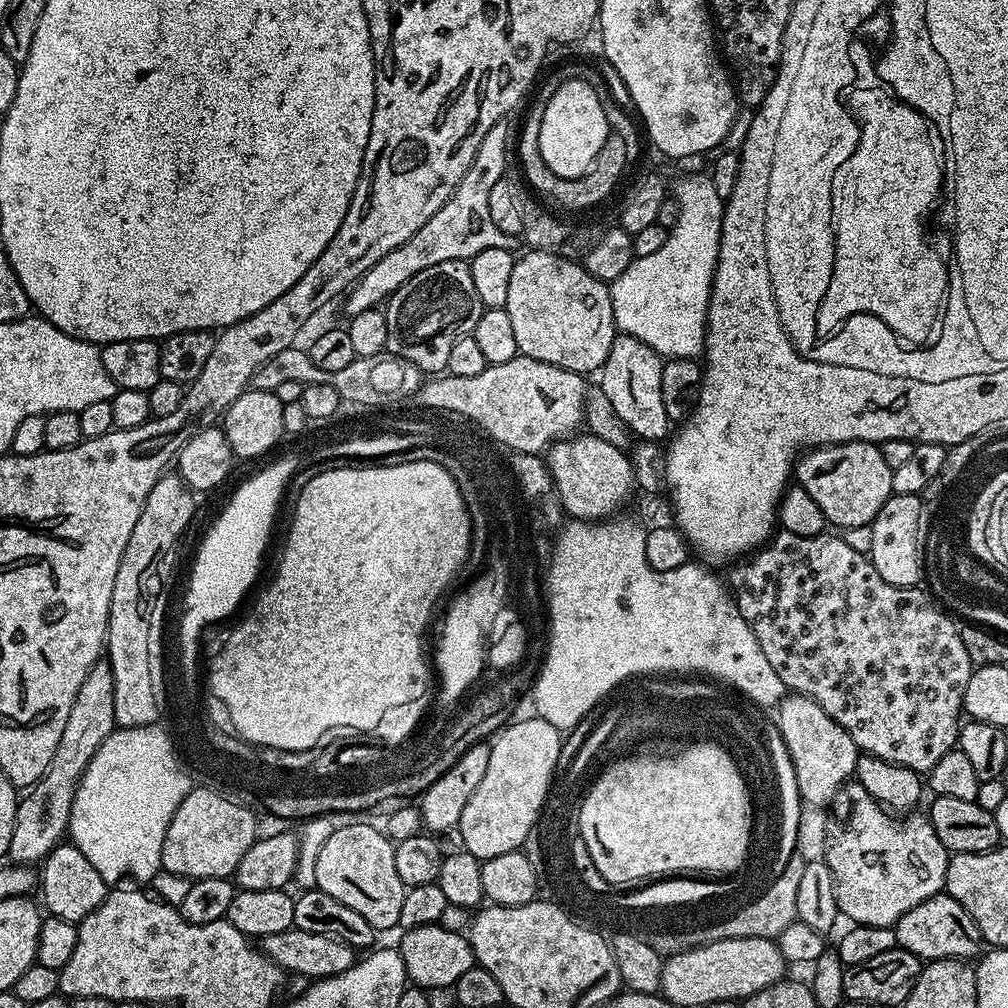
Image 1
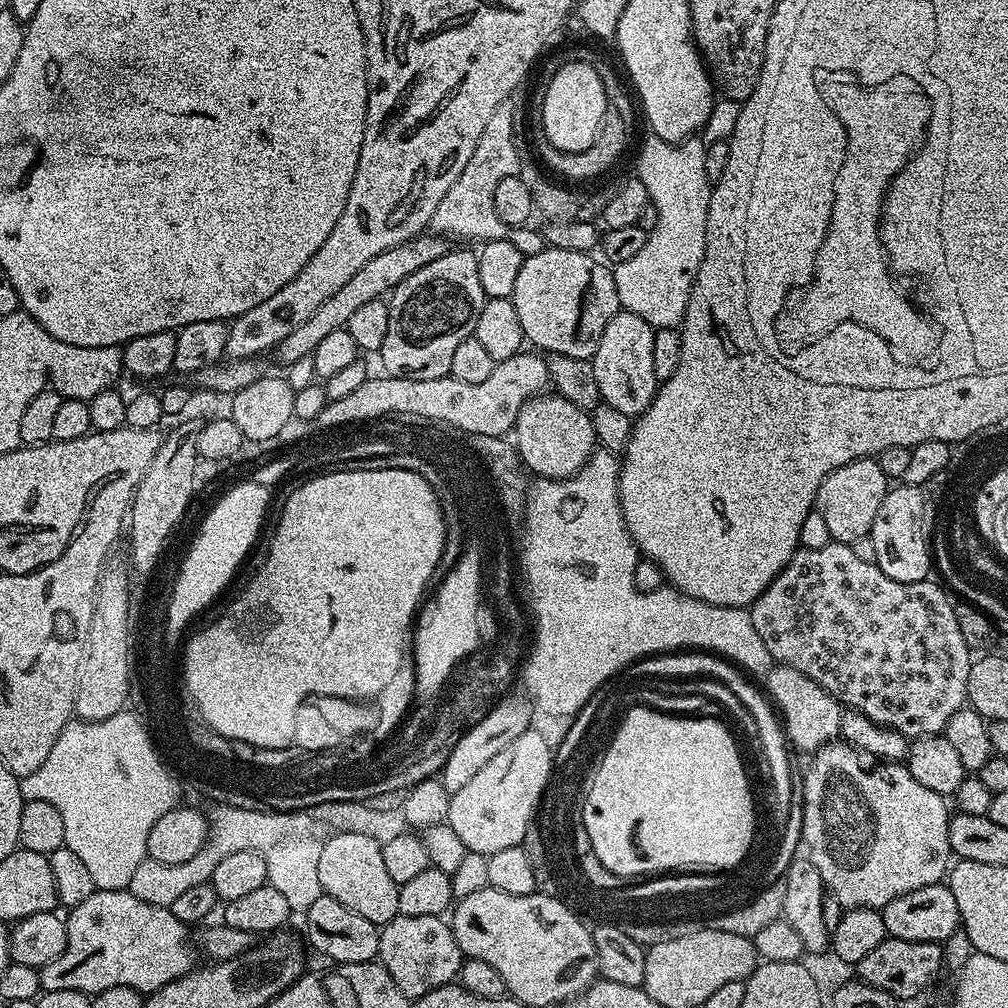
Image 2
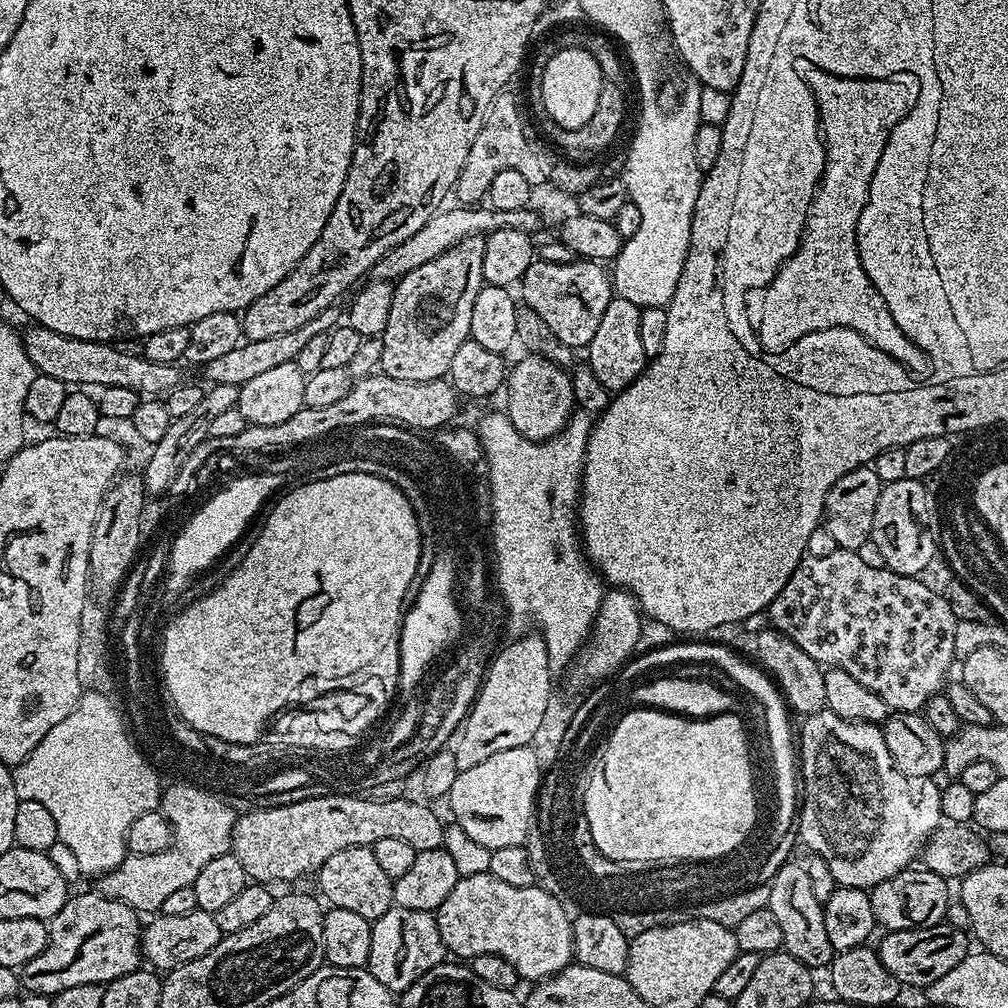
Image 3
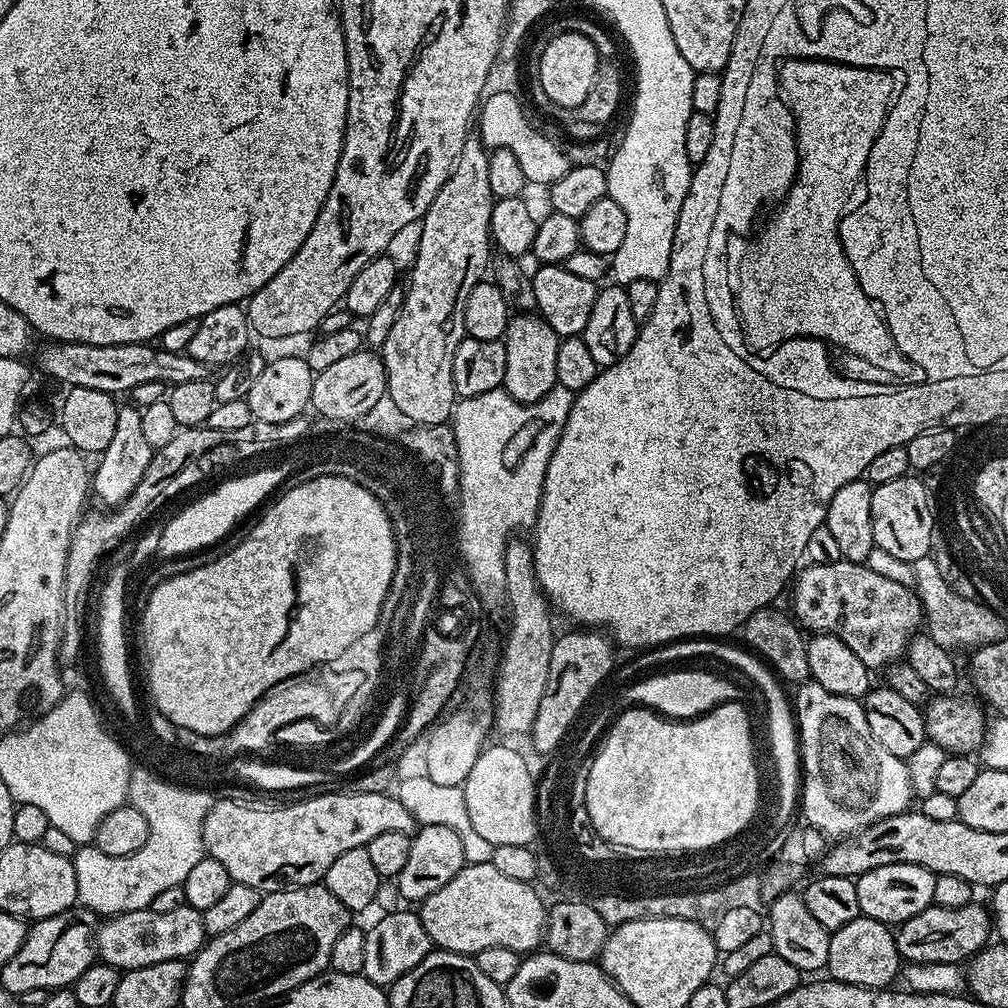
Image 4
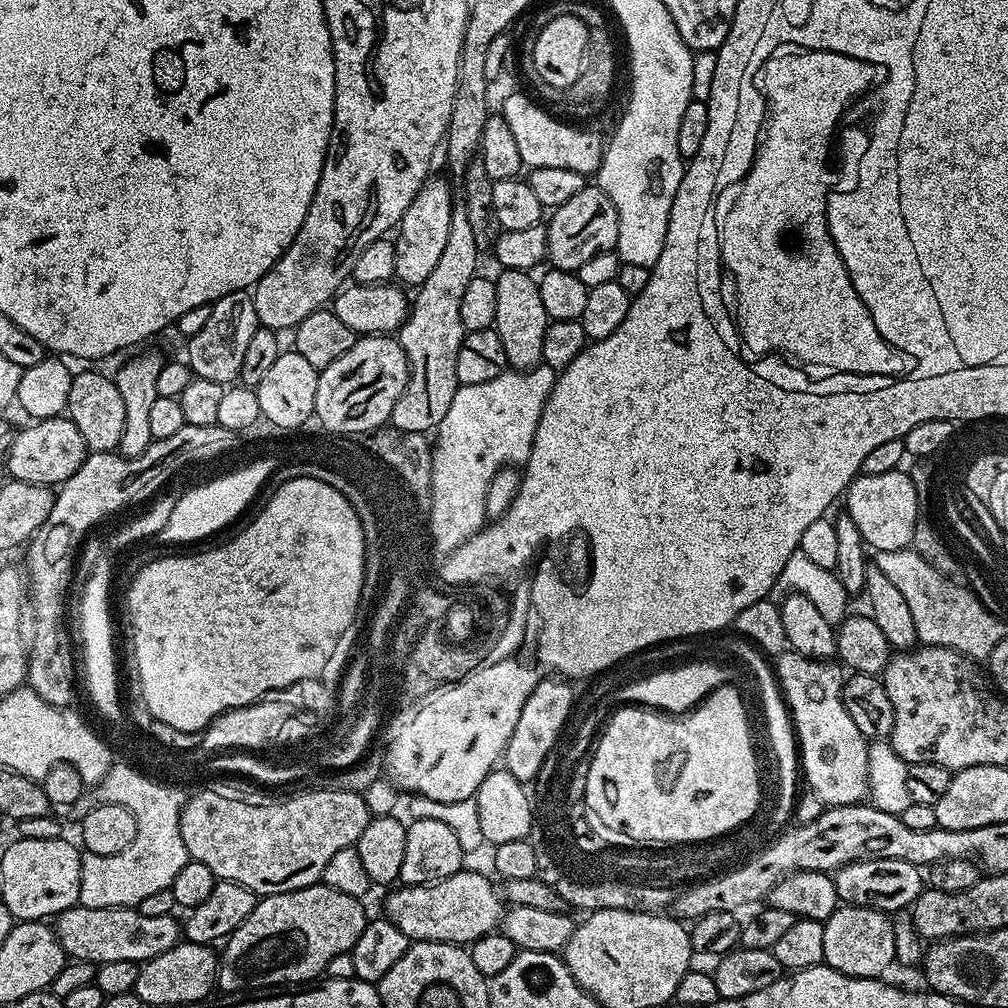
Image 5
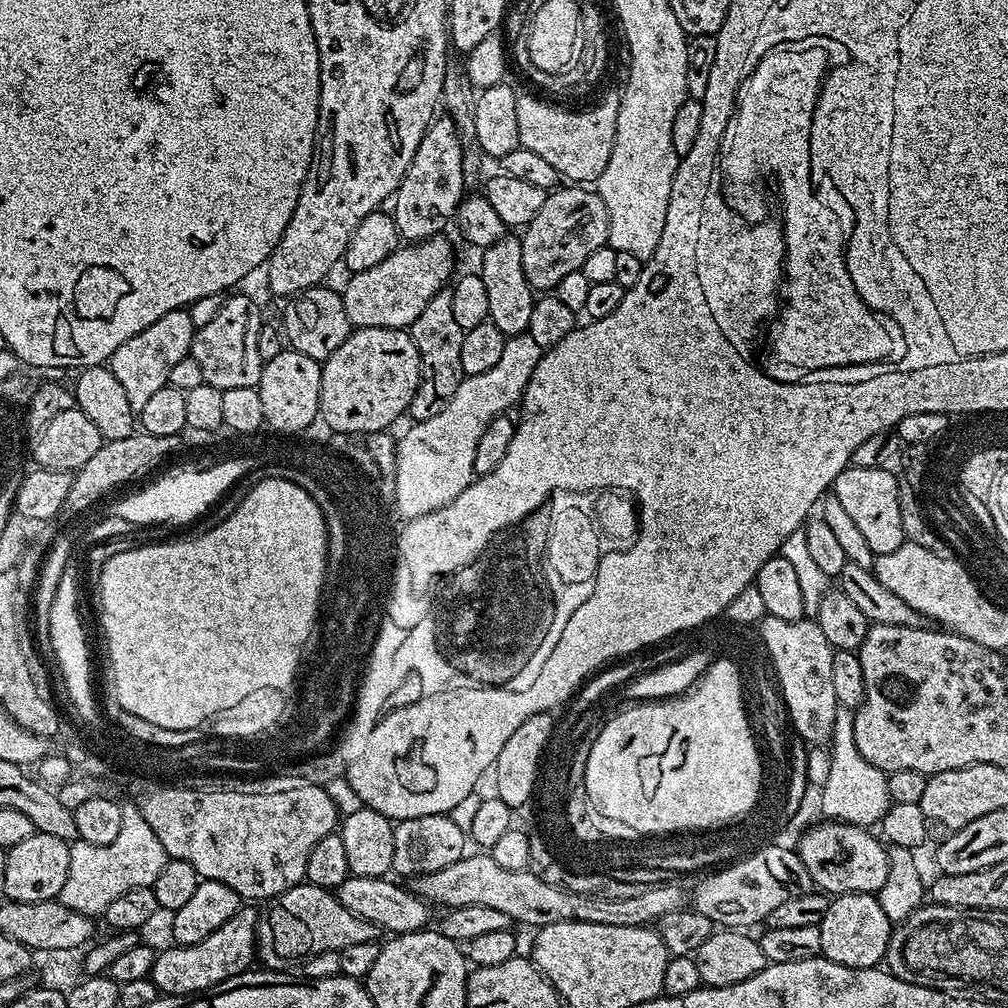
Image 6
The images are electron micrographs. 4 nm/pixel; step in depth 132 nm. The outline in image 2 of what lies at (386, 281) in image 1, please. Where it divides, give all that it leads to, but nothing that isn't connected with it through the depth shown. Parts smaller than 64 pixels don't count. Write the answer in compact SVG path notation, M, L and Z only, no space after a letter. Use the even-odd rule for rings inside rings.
M511 99L498 102L494 106L494 114L490 114L490 119L486 122L486 127L482 130L482 138L478 138L478 146L474 146L474 154L470 154L470 162L462 166L462 174L442 194L442 202L432 209L431 231L437 236L453 238L461 236L464 240L506 240L514 242L522 254L533 256L542 254L546 247L546 241L539 231L531 232L531 227L507 228L498 214L494 214L492 205L492 188L502 182L502 178L507 176L518 176L519 174L519 150L521 145L516 142L516 116L512 113Z

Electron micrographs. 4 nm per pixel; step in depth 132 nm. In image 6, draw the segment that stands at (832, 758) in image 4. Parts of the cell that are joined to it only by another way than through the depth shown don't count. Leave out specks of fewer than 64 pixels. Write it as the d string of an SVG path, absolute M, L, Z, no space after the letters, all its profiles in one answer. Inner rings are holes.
M770 615L760 621L758 631L769 651L783 707L791 727L796 727L796 736L808 746L827 745L838 705L834 698L834 649L826 642L826 634L822 634L815 619L787 620Z

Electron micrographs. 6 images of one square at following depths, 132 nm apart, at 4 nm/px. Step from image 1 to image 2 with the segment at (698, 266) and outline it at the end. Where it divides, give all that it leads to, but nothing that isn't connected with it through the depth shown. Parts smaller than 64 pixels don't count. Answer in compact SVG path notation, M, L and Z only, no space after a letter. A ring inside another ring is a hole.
M648 138L648 141L640 148L640 157L636 160L635 175L642 182L642 186L646 186L646 194L650 203L654 206L654 210L658 210L658 224L654 226L646 238L646 246L642 246L642 250L638 250L638 254L634 254L634 258L630 258L626 262L615 265L614 275L616 277L616 289L618 290L618 298L623 311L638 314L638 318L645 320L652 329L660 328L676 328L686 314L686 302L690 302L690 290L694 286L694 278L698 274L698 266L702 266L702 254L706 250L706 218L710 210L710 194L712 193L712 184L706 174L706 154L705 143L700 138L689 138L680 141L679 144L671 144L665 140L657 140Z

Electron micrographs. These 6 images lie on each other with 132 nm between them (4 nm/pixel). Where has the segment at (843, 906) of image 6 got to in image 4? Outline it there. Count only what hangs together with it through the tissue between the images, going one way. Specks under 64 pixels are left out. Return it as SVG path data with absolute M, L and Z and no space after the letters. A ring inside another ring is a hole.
M869 916L854 918L846 926L835 929L830 935L830 954L828 955L827 975L844 984L859 988L887 989L892 979L902 972L902 961L893 929Z

